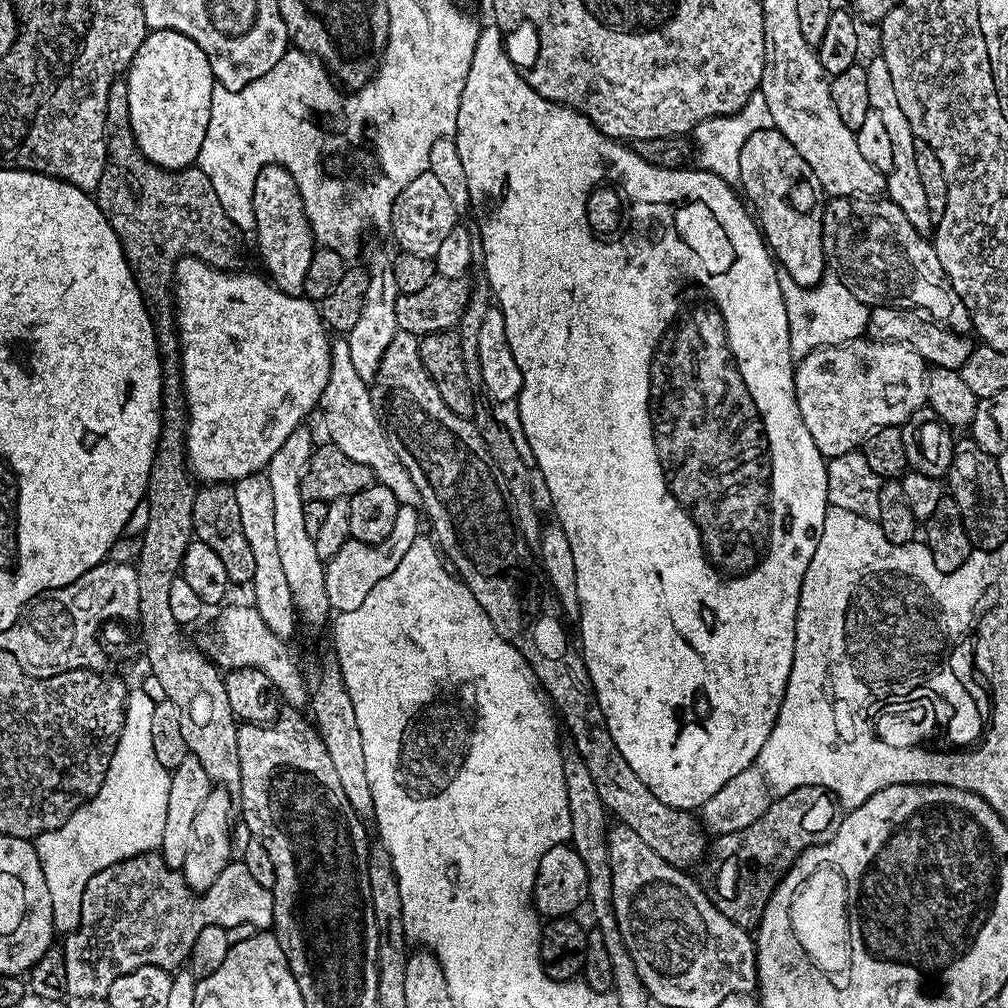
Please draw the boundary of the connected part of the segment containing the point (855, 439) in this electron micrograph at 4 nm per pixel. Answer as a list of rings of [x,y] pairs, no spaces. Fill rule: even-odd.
[[[864,338],[853,340],[850,344],[833,344],[799,357],[795,369],[796,401],[802,422],[806,422],[806,430],[810,430],[814,446],[818,446],[825,458],[859,449],[876,428],[903,425],[905,420],[911,420],[919,413],[916,411],[920,407],[925,407],[928,399],[929,369],[926,361],[905,344],[869,342]]]

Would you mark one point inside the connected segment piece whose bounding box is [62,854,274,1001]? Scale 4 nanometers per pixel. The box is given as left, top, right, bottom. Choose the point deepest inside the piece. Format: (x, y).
(139, 912)

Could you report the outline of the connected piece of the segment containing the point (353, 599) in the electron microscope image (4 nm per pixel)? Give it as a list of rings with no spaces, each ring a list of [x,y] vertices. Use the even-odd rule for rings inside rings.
[[[401,506],[398,510],[398,518],[394,521],[394,530],[390,530],[390,538],[377,544],[367,544],[349,539],[327,560],[324,565],[324,577],[326,578],[326,598],[330,598],[330,606],[333,613],[339,614],[358,610],[362,602],[366,602],[366,594],[382,582],[390,574],[394,574],[394,569],[398,562],[402,562],[402,557],[406,555],[406,550],[410,550],[410,545],[416,541],[416,537],[421,535],[420,528],[421,517],[416,517],[417,509],[412,506]],[[420,519],[420,520],[419,520]]]

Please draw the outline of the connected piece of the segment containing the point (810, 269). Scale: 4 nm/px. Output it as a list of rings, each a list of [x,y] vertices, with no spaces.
[[[777,128],[752,132],[740,151],[738,184],[747,203],[754,209],[760,230],[764,233],[764,242],[777,265],[787,276],[794,278],[798,286],[814,287],[826,275],[822,234],[825,201],[820,200],[822,189],[806,158],[790,146]]]

